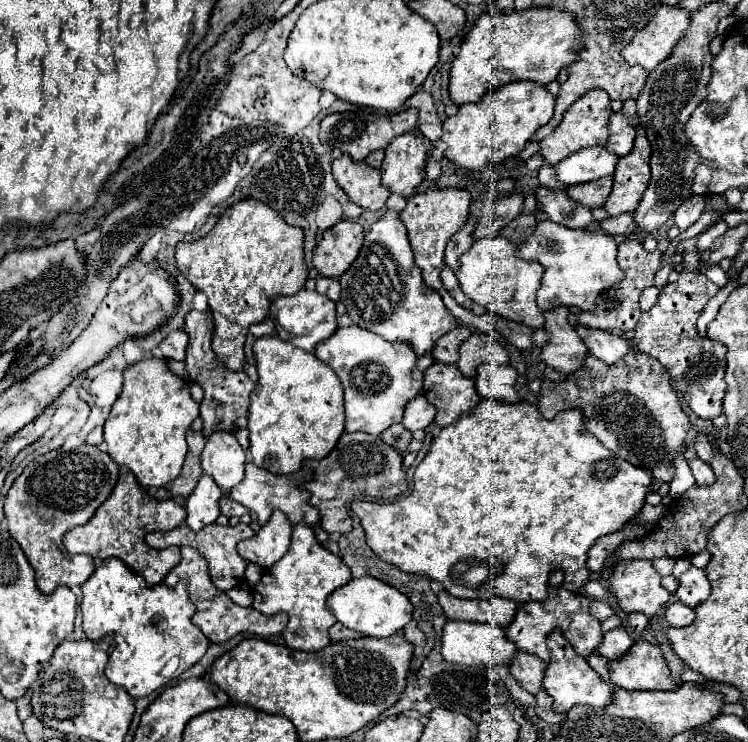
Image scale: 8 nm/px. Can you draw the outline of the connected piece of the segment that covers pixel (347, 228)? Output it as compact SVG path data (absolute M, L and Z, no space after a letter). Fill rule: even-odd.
M341 219L333 227L329 227L325 231L317 231L313 267L323 277L337 279L355 261L361 245L363 245L363 235L365 235L363 227L349 219Z

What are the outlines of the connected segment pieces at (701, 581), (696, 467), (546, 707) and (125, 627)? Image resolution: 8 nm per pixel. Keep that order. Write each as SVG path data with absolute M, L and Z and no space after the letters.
M689 567L679 579L677 579L679 587L675 591L675 595L687 605L687 607L695 607L701 601L705 601L709 597L709 581L705 577L705 569L697 569L697 567Z
M697 457L689 461L689 467L693 471L693 477L697 481L697 485L711 485L715 481L715 475L713 475L713 469L705 463L705 461L699 461Z
M539 691L537 695L535 695L535 699L537 699L537 715L543 719L543 721L547 721L547 723L561 723L563 719L565 719L565 715L559 715L559 713L555 713L553 709L551 709L551 697L545 693L545 691Z
M111 557L103 559L81 589L83 633L91 641L99 641L107 633L117 637L117 649L109 657L105 675L109 681L113 681L113 685L127 689L127 693L135 699L145 697L165 685L165 679L159 677L161 669L161 675L165 678L174 677L178 666L179 673L183 673L195 665L209 647L207 637L191 623L195 605L189 601L183 581L179 581L175 589L169 589L163 583L147 587L137 573L123 565L123 561Z

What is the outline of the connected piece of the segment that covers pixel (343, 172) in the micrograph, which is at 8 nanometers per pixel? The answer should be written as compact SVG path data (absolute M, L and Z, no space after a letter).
M349 155L333 161L333 177L355 205L369 211L383 209L391 195L381 183L381 171L369 167L365 161L353 161Z

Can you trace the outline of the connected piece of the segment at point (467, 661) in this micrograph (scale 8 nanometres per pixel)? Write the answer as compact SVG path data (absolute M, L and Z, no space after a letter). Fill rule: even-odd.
M447 619L441 637L441 655L449 663L461 665L477 665L477 667L491 667L499 663L509 663L517 653L517 647L503 635L503 627L491 623L473 623L473 621L455 621Z

